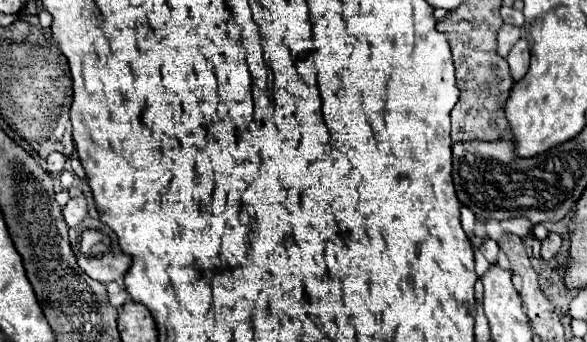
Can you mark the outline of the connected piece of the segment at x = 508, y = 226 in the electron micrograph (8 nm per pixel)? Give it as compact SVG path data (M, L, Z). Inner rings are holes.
M516 217L516 219L508 219L508 221L500 221L500 225L502 225L504 231L510 231L510 233L522 237L522 239L532 233L532 225L528 223L528 219Z

